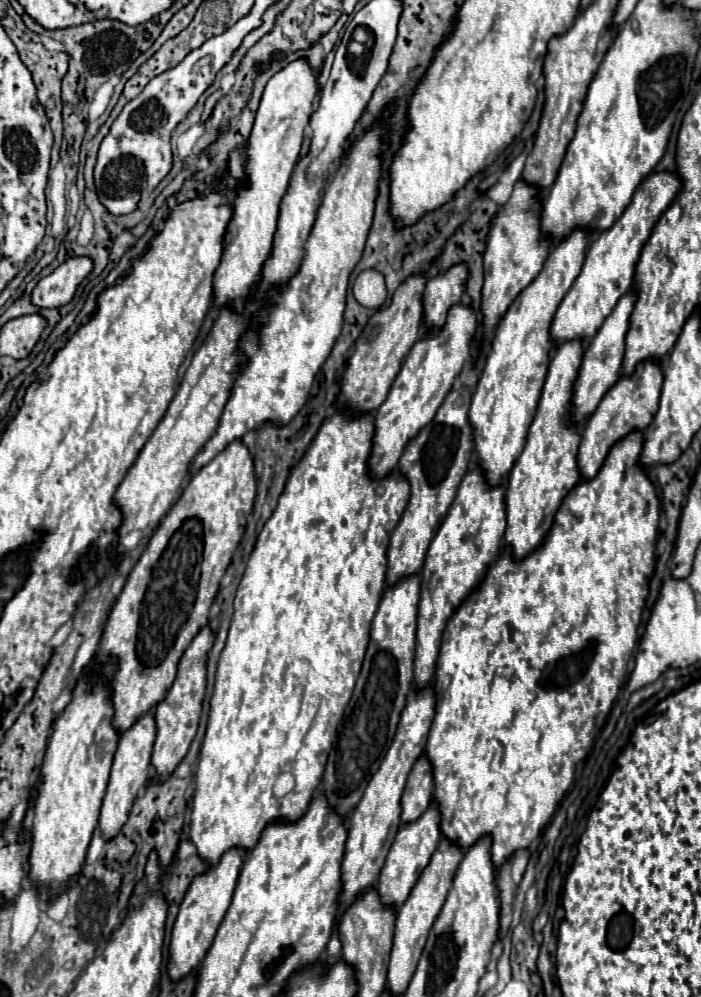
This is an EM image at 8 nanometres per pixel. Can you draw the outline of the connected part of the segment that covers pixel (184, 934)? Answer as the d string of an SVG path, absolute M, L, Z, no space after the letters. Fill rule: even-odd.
M238 847L228 849L222 859L208 867L206 873L200 873L192 879L186 897L180 905L180 913L176 917L174 929L172 929L172 941L170 941L170 965L168 965L168 973L174 981L178 981L180 977L184 977L186 973L190 973L192 969L196 969L200 965L200 961L204 959L206 951L210 949L214 935L218 931L218 925L224 917L224 913L230 907L232 901L232 893L236 887L236 879L240 875L240 867L244 863L244 851Z

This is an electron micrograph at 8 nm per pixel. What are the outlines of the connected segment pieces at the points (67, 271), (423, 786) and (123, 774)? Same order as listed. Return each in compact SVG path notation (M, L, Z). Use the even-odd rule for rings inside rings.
M70 257L50 275L42 277L32 291L32 305L42 309L62 307L72 297L82 279L92 271L94 263L88 257Z
M422 753L410 775L408 775L408 783L402 795L402 821L416 821L428 807L430 799L432 799L432 791L434 791L434 777L432 777L432 765L426 757L426 753Z
M152 711L144 713L130 729L120 733L120 743L118 743L118 749L114 755L108 789L106 789L102 811L100 811L100 829L102 829L104 839L112 839L112 835L116 835L116 831L120 831L120 827L128 819L128 811L132 809L132 799L136 799L140 787L144 787L144 783L148 781L148 777L150 777L148 763L152 757L154 739L156 739L156 721L154 721Z

